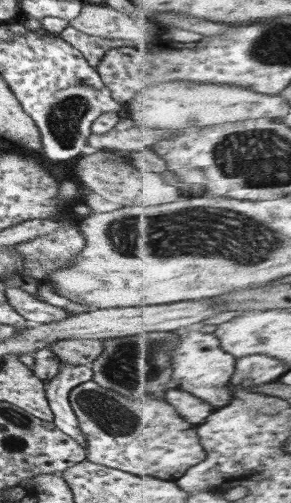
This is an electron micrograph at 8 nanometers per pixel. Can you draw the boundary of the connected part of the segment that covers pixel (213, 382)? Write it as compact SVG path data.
M197 330L179 336L181 341L173 351L174 381L179 383L184 391L210 403L215 409L227 407L233 400L230 385L238 358L222 349L221 341L214 332L206 334Z

